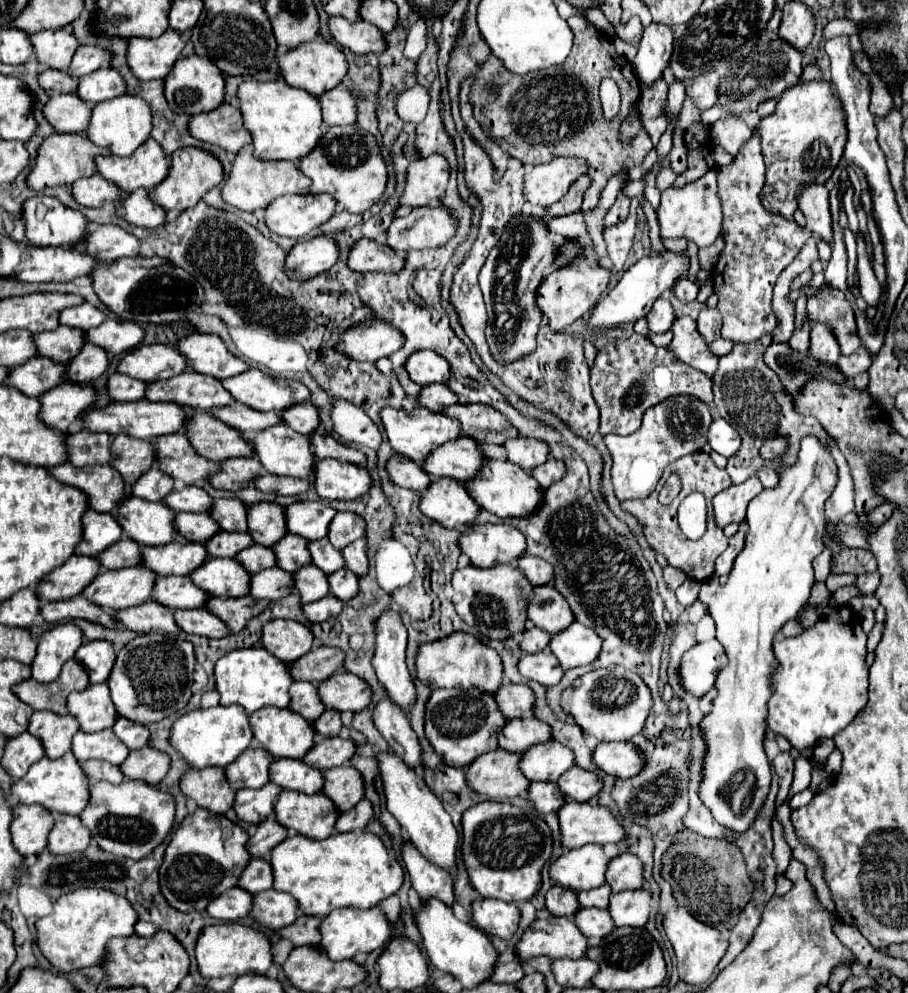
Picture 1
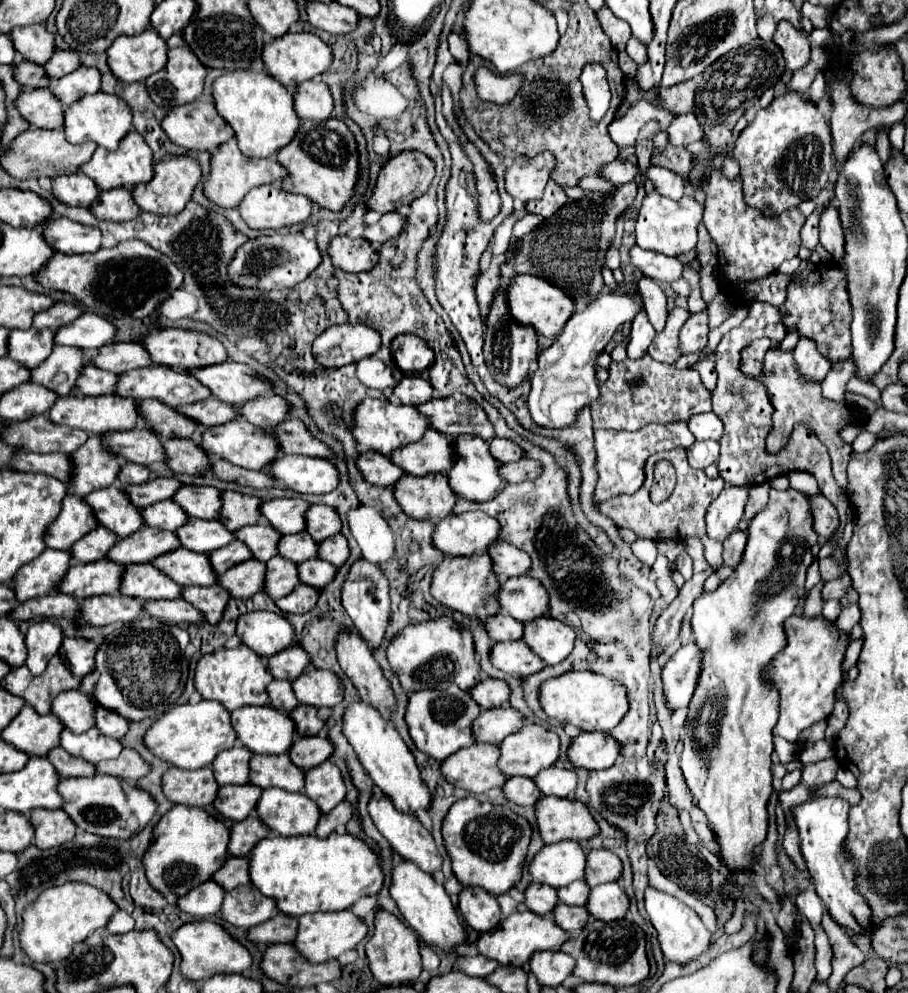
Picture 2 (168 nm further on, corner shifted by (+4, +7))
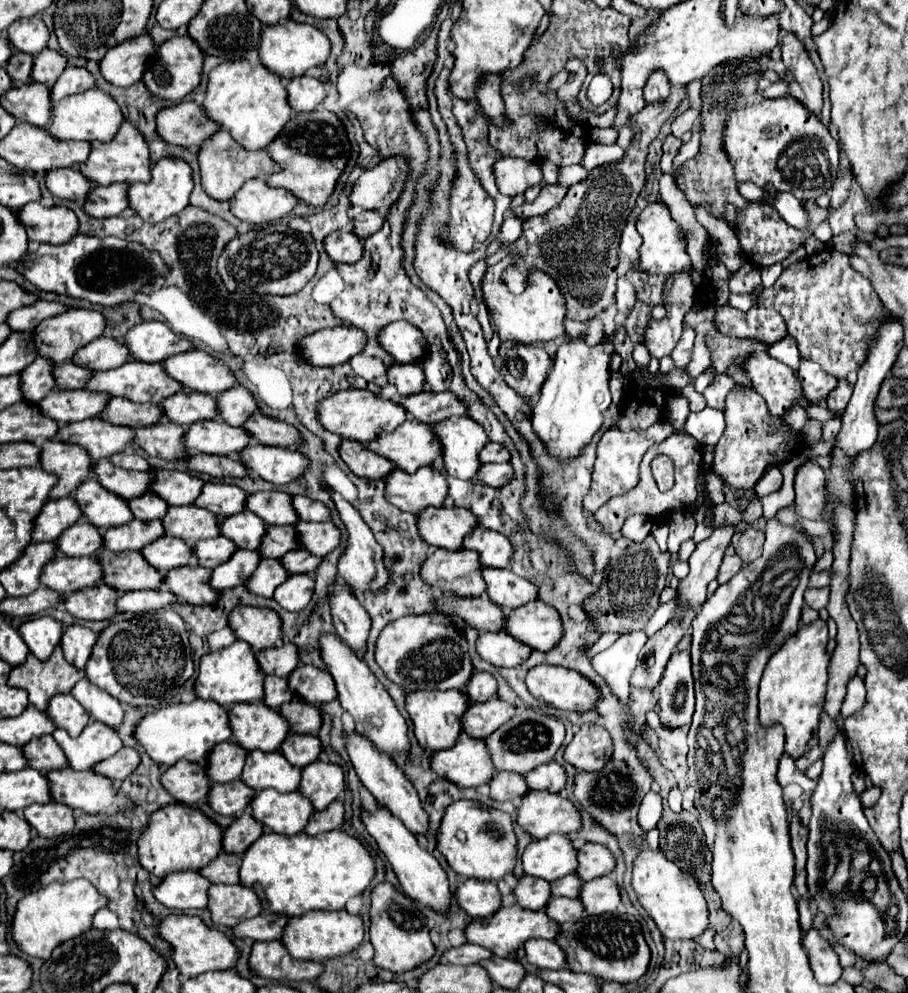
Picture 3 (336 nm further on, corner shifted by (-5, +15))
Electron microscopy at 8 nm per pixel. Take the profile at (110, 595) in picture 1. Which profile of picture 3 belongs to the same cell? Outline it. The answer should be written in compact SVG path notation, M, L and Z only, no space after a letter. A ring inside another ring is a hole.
M59 552L51 562L45 564L41 572L41 584L55 590L61 596L67 592L89 588L99 580L101 580L101 564L93 556L69 558Z

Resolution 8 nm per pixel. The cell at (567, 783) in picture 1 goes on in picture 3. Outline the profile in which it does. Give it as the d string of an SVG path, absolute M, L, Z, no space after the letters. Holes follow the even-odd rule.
M557 762L541 764L539 768L525 774L525 782L527 782L529 790L559 792L565 786L565 770Z

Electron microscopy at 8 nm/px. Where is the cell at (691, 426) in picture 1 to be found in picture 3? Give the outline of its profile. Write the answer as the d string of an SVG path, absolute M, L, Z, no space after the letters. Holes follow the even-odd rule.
M659 420L657 424L653 424L651 428L647 428L645 432L637 432L637 430L629 430L623 432L619 428L609 428L599 444L597 444L597 460L593 466L593 478L591 478L591 490L587 492L587 496L583 498L583 508L589 510L591 514L597 512L609 498L613 496L621 496L625 492L629 492L631 488L635 488L635 484L639 482L639 462L643 458L643 454L647 452L649 446L657 444L659 440L665 440L667 436L671 436L673 426L667 420Z

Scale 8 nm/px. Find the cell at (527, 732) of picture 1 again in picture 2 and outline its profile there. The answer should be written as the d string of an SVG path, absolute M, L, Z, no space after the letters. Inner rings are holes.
M512 706L484 710L474 722L476 742L500 744L506 736L518 732L524 726L524 716Z

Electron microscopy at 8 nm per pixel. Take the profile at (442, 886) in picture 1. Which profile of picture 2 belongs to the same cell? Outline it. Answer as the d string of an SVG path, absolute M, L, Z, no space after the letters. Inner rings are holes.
M372 796L370 804L368 804L368 812L376 824L376 828L380 830L380 834L390 842L390 846L394 848L394 852L404 858L404 860L410 860L414 862L420 870L424 870L426 874L434 874L442 868L442 856L438 854L436 850L436 844L434 844L434 838L430 836L430 832L414 818L410 816L402 816L386 796L382 796L380 800Z

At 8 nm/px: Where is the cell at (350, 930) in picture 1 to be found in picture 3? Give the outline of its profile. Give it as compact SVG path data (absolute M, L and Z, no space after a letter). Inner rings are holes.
M347 910L339 912L309 912L307 916L289 918L281 944L295 960L313 960L313 962L327 962L337 956L345 956L351 950L355 950L363 940L363 922L359 916L349 914Z

